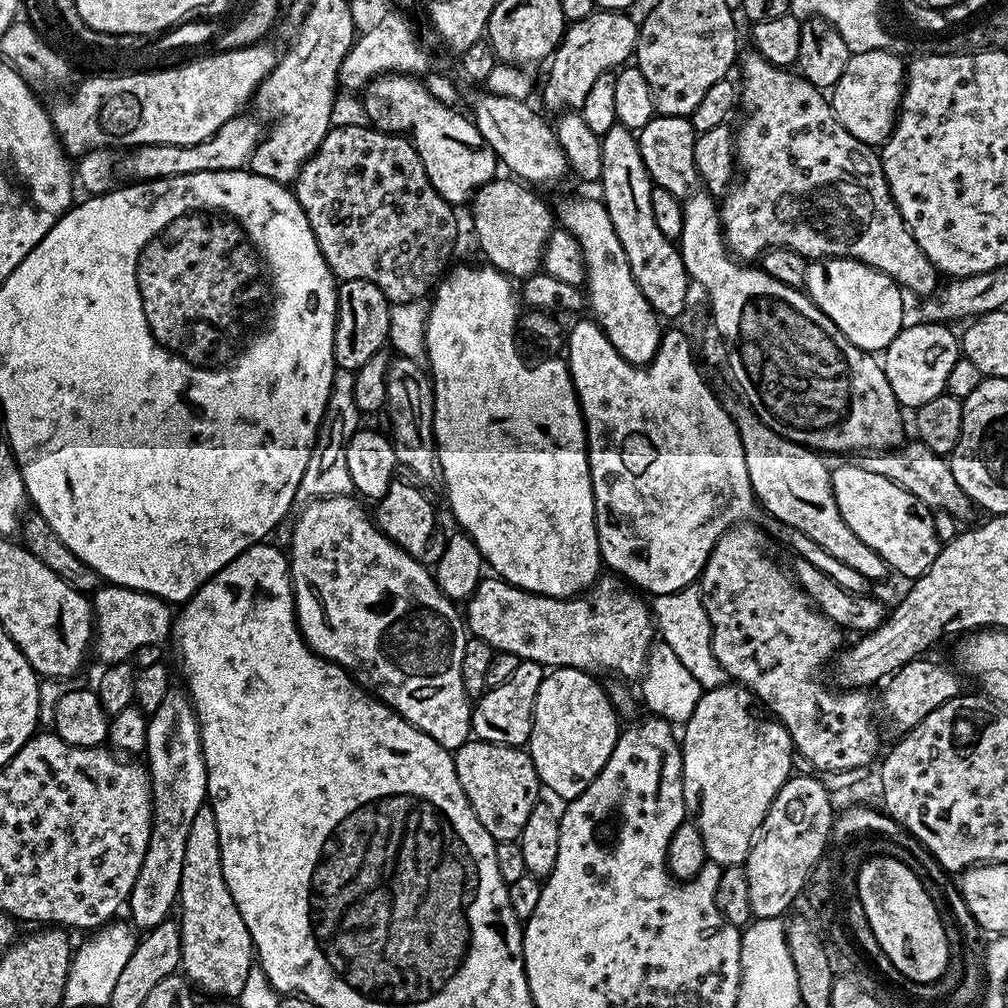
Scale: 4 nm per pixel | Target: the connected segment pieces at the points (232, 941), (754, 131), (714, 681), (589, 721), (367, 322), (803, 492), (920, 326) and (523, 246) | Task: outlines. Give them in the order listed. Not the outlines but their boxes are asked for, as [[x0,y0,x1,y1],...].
[[177,802,255,1000],[719,50,937,298],[650,586,726,689],[526,668,622,802],[334,279,391,372],[730,404,890,582],[882,323,962,410],[470,177,554,278]]

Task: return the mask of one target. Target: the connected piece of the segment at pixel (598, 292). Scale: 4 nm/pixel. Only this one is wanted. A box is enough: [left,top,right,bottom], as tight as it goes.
[558,200,662,366]

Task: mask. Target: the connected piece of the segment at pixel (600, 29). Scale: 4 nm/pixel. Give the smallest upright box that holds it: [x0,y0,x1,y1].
[544,10,638,114]

